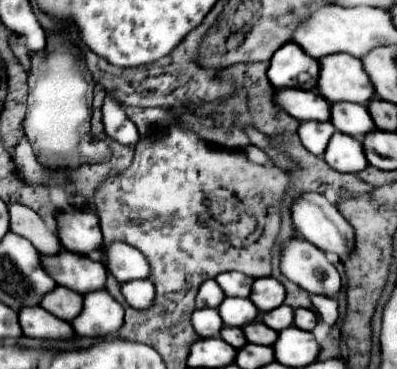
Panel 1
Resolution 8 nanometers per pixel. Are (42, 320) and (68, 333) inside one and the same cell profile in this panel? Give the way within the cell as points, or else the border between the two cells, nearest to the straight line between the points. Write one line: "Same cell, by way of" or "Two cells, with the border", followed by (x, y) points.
Same cell, by way of (55, 328)

